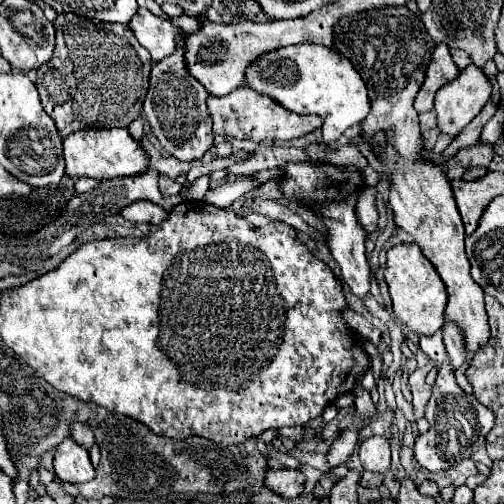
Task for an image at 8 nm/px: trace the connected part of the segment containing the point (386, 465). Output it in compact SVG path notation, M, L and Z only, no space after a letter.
M374 435L360 443L360 463L366 471L386 473L390 469L390 443L386 437Z

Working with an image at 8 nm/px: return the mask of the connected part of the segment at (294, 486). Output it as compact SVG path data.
M268 469L264 485L284 499L296 499L304 491L306 477L298 469Z

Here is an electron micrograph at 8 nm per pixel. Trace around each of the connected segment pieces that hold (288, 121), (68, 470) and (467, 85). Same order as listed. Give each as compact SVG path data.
M246 85L238 87L226 97L208 97L208 111L214 119L214 133L234 139L252 139L256 143L298 139L322 125L318 115L296 115L288 109L282 109L274 99L268 99L268 95L256 95L256 91Z
M64 439L62 445L56 447L56 475L66 483L84 483L94 479L94 467L90 463L90 455L82 449L74 439Z
M468 65L436 93L434 111L438 115L438 129L448 137L456 137L480 113L490 93L492 87L482 69Z

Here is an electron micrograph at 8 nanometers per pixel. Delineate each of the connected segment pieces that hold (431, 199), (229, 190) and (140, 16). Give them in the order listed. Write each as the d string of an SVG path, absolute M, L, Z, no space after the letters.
M380 7L348 15L336 25L334 33L334 49L354 63L372 99L370 115L362 121L364 137L368 139L380 129L388 133L388 147L374 145L374 149L382 153L386 159L384 163L392 171L390 205L394 211L394 223L414 237L414 243L422 249L424 257L430 259L446 285L448 305L444 311L444 321L456 323L456 327L460 327L464 335L464 347L468 351L466 363L456 371L456 381L464 393L472 393L472 385L466 377L468 361L472 361L474 353L490 339L490 325L484 309L484 289L472 279L470 273L470 261L464 251L464 225L454 203L448 177L436 165L418 163L422 137L418 129L418 113L412 105L418 89L422 87L436 43L428 35L422 19L408 7Z
M238 179L238 181L234 181L234 183L224 183L224 185L220 185L220 187L210 189L210 191L206 193L204 201L210 203L210 205L214 205L214 207L222 207L222 209L224 209L224 207L230 207L234 199L242 197L244 193L248 193L248 191L254 189L254 187L258 187L258 183L254 183L254 181L250 181L250 179Z
M138 9L128 25L142 47L150 51L152 61L160 61L174 53L176 35L180 35L180 29L174 27L168 19L152 15L148 9Z

